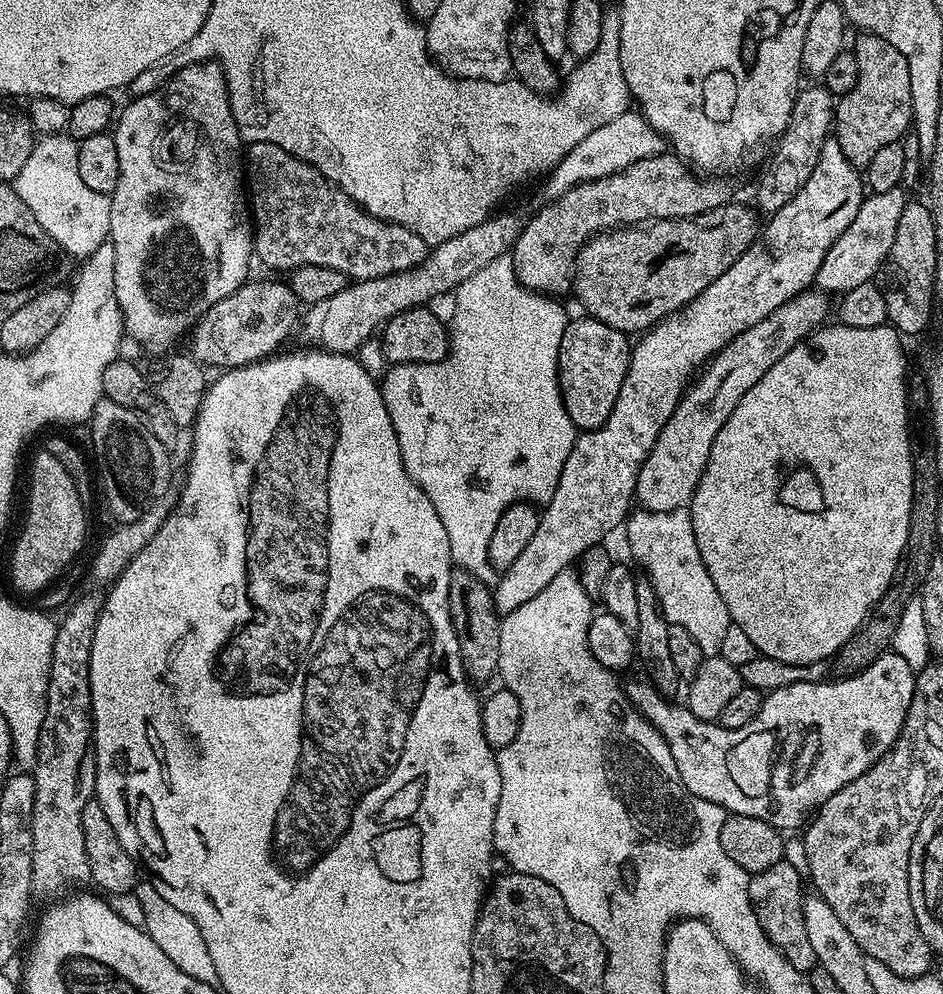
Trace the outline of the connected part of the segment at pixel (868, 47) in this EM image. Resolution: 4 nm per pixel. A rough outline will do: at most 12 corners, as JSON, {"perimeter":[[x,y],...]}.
{"perimeter":[[857,35],[858,82],[834,139],[858,170],[909,131],[910,70],[886,38]]}

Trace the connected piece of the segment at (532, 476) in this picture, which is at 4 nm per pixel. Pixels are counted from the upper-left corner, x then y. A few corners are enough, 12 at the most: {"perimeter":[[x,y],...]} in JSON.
{"perimeter":[[516,277],[454,289],[449,353],[380,393],[452,563],[554,494],[563,330],[496,336]]}

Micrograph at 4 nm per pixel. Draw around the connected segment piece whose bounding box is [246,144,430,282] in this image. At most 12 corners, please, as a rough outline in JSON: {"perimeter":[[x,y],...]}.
{"perimeter":[[248,144],[254,256],[349,281],[428,257],[312,164]]}

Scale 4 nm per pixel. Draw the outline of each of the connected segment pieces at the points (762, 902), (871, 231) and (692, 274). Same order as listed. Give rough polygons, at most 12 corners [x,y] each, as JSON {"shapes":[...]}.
{"shapes":[[[785,859],[749,879],[766,938],[807,974],[817,967],[802,874]],[[903,187],[865,195],[818,266],[843,294],[879,273],[906,203]],[[738,200],[609,229],[572,294],[619,332],[681,311],[759,235]]]}

